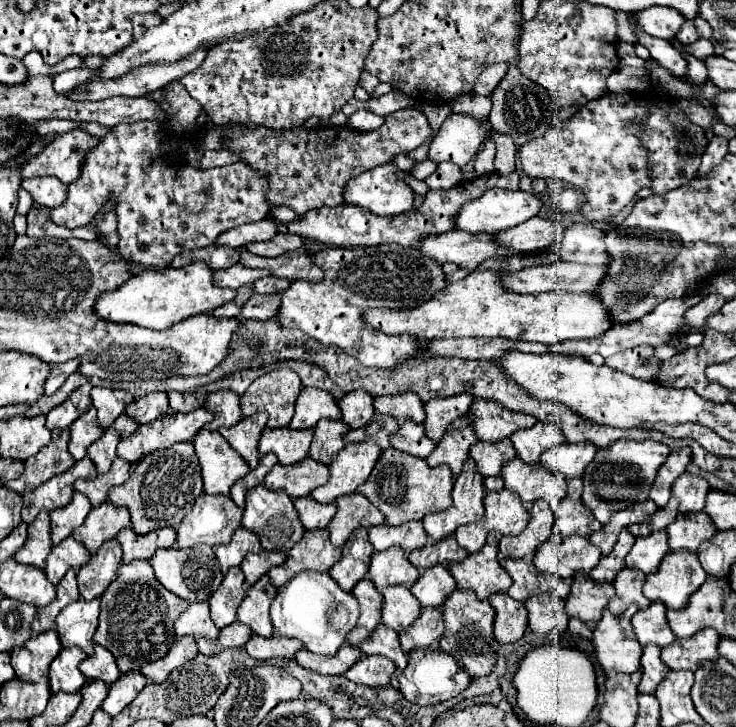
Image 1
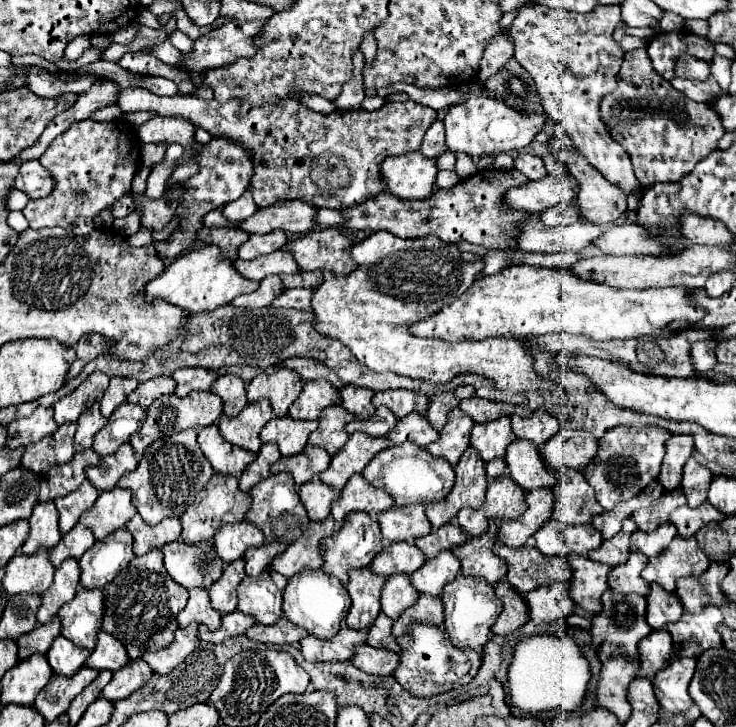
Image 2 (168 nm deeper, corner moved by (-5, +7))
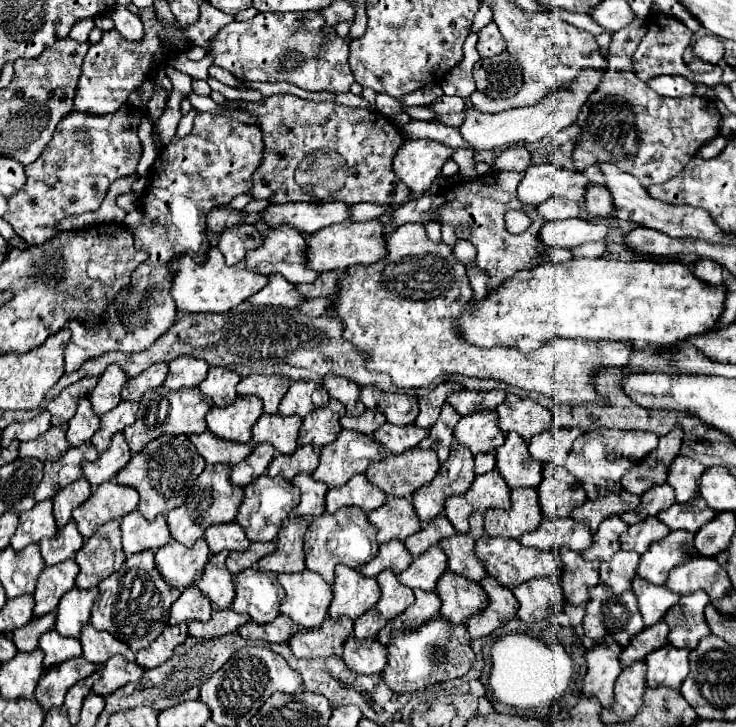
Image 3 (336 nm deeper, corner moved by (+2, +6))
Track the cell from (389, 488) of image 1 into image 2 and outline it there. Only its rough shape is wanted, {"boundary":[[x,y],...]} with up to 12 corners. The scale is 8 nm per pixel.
{"boundary":[[416,443],[392,445],[362,475],[398,507],[442,501],[454,469]]}

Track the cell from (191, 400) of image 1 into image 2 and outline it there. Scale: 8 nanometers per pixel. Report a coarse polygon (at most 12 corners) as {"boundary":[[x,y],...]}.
{"boundary":[[182,367],[172,375],[180,397],[206,391],[216,373],[204,367]]}

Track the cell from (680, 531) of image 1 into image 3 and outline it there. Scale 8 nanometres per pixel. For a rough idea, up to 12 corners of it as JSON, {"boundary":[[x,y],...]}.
{"boundary":[[701,496],[657,514],[671,530],[697,532],[715,518]]}

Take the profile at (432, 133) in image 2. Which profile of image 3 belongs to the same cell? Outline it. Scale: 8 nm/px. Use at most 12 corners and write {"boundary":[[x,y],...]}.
{"boundary":[[457,148],[451,158],[463,180],[475,178],[471,148]]}

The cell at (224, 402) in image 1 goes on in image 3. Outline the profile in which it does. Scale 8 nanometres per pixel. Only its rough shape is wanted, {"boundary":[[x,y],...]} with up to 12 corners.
{"boundary":[[209,368],[199,388],[223,408],[237,400],[241,376],[233,370]]}

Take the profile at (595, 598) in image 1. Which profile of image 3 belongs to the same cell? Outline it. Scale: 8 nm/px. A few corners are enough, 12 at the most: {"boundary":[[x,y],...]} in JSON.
{"boundary":[[561,550],[561,590],[571,606],[589,602],[599,562]]}

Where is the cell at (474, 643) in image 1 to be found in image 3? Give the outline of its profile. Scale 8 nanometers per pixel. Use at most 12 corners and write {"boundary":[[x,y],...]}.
{"boundary":[[453,572],[439,578],[441,616],[467,624],[489,604],[479,582]]}

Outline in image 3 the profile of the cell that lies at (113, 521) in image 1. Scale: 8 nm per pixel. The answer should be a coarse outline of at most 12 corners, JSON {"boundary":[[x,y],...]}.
{"boundary":[[99,486],[75,508],[73,520],[89,538],[109,520],[137,508],[135,488]]}

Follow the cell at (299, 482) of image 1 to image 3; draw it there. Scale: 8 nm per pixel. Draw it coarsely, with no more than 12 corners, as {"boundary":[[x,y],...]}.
{"boundary":[[299,446],[289,456],[277,452],[267,468],[269,476],[287,480],[313,472],[319,446]]}

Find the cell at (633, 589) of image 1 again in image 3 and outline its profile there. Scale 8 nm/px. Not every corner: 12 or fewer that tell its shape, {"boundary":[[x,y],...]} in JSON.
{"boundary":[[637,552],[601,564],[601,582],[615,594],[631,590]]}

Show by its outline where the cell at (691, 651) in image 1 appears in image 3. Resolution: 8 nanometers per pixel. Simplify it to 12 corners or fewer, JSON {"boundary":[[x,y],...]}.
{"boundary":[[693,592],[665,614],[669,644],[693,650],[711,634],[705,592]]}

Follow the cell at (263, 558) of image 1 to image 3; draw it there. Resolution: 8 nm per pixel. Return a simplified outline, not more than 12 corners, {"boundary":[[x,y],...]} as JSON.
{"boundary":[[251,542],[243,552],[229,552],[227,568],[239,574],[275,552],[275,542]]}

